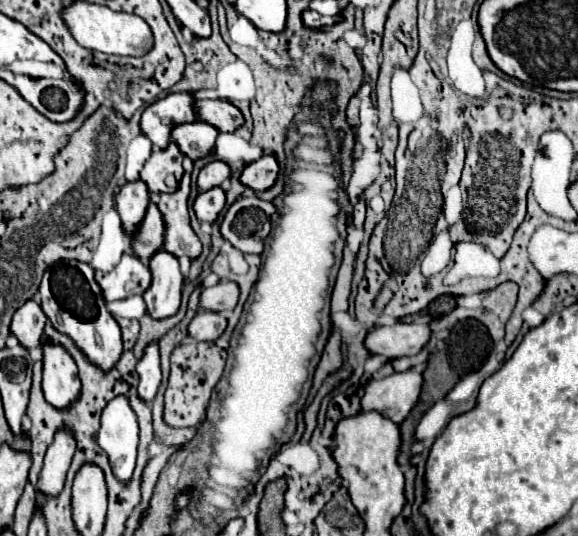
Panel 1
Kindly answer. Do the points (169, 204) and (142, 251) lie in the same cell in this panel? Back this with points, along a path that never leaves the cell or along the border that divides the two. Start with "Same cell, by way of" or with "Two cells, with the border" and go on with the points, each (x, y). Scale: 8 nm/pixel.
Two cells, with the border (158, 204), (158, 207), (160, 208), (160, 211), (162, 212), (164, 218), (164, 223), (167, 227), (163, 250)

